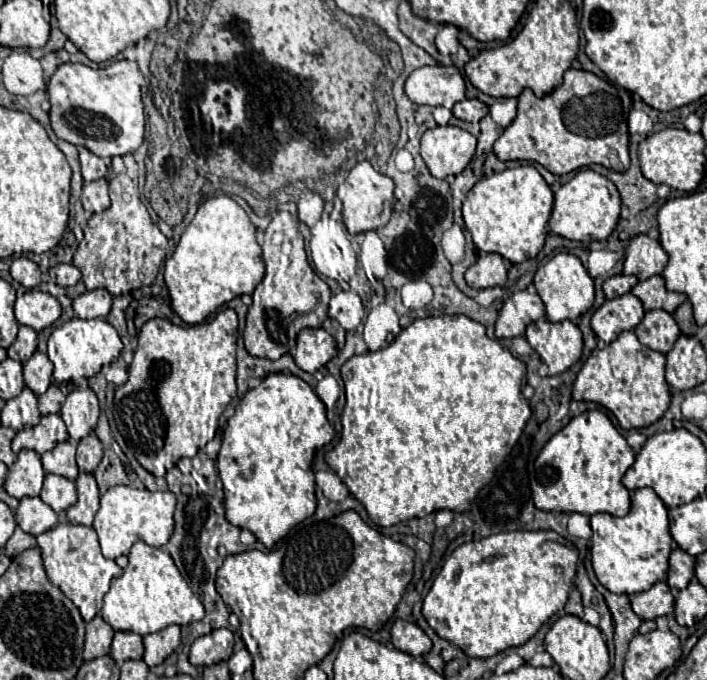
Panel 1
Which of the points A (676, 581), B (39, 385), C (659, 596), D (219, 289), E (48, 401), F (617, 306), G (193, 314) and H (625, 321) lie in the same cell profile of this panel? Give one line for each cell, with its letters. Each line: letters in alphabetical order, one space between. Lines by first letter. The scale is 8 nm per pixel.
A
B
C
D G
E
F H

